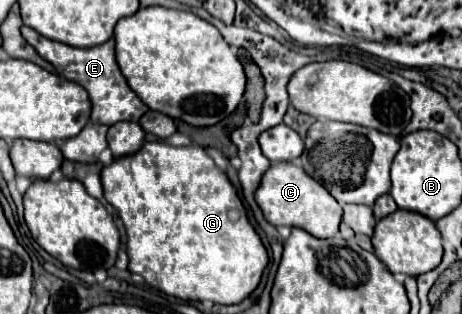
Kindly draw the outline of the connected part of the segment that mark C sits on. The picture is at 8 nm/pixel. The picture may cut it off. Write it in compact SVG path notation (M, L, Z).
M292 162L272 164L266 176L262 176L262 184L254 198L272 226L298 226L316 238L332 238L338 232L342 218L340 204L330 196L330 192L326 192L326 188L322 188L322 184L306 176L306 172Z

